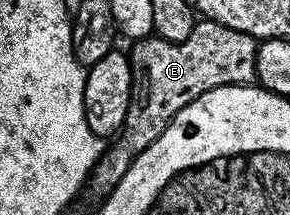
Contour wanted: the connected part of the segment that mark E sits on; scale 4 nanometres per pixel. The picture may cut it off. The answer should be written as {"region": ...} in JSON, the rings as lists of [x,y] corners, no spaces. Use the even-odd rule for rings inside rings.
{"region":[[[208,20],[198,21],[191,36],[187,36],[187,40],[182,42],[168,42],[156,36],[136,39],[132,43],[133,50],[128,51],[133,83],[131,84],[131,104],[127,104],[125,124],[116,137],[108,143],[100,160],[93,165],[93,170],[87,179],[87,190],[98,196],[111,193],[127,172],[127,168],[131,168],[133,161],[164,132],[169,121],[183,108],[187,108],[191,100],[203,96],[203,92],[211,92],[211,88],[220,86],[243,86],[252,83],[257,77],[255,60],[258,45],[258,39],[251,37],[247,32],[235,32],[235,28],[227,28],[223,24]]]}

